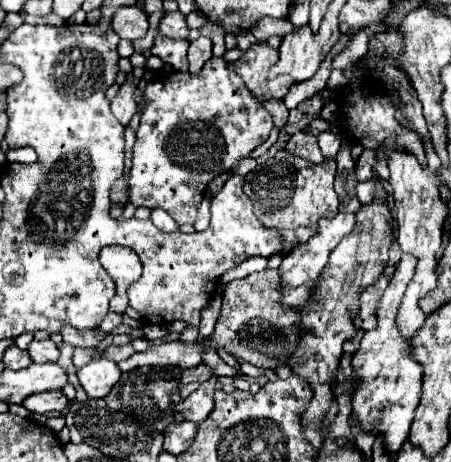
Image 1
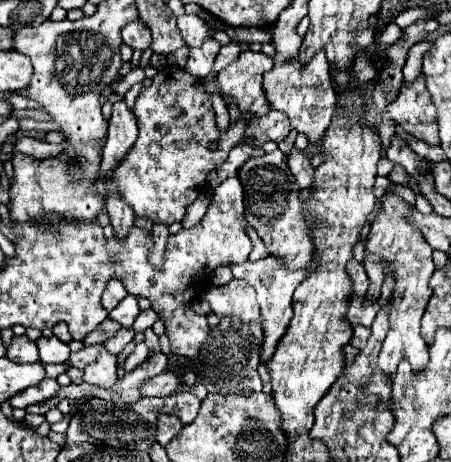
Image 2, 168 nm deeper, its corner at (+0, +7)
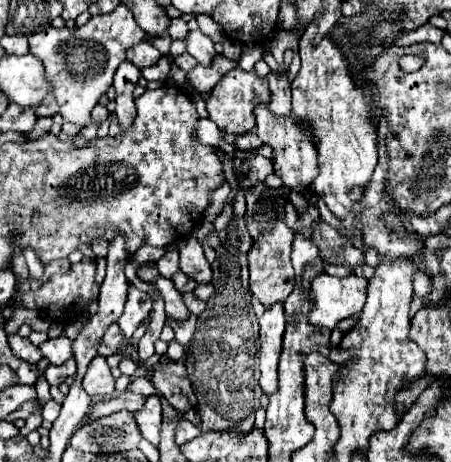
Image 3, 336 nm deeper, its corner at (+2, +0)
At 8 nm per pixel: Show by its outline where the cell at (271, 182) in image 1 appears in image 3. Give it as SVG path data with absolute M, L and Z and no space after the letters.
M258 181L246 195L246 227L254 241L248 261L250 261L250 289L260 299L264 307L276 301L284 301L294 289L294 269L290 263L292 235L294 231L284 223L286 195L284 189L272 189L266 181Z

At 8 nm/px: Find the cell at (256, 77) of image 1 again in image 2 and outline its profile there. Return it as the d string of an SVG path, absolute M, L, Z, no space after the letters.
M244 50L240 58L218 74L220 96L224 102L236 100L240 112L252 112L264 116L270 110L262 92L262 76L274 66L272 58L264 52Z

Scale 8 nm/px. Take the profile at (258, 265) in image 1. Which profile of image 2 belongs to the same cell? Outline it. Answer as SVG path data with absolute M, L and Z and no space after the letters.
M220 266L216 268L212 275L212 283L217 286L223 286L232 280L233 275L229 266Z

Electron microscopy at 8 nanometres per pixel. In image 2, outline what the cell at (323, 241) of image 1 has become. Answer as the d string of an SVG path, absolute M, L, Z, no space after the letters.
M268 256L268 258L258 260L258 262L230 264L232 274L246 280L258 292L258 304L260 304L260 312L262 312L262 332L264 332L262 348L260 348L260 362L262 364L266 364L270 360L270 356L274 354L274 348L278 346L278 340L284 336L284 332L286 332L286 328L292 320L292 294L294 294L294 288L306 278L306 274L312 268L314 268L314 264L308 264L302 270L288 272L284 268L284 264L274 256Z

